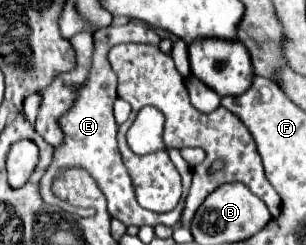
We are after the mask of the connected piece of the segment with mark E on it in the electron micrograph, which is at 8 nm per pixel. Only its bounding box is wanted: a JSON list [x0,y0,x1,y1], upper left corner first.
[42,24,192,226]

